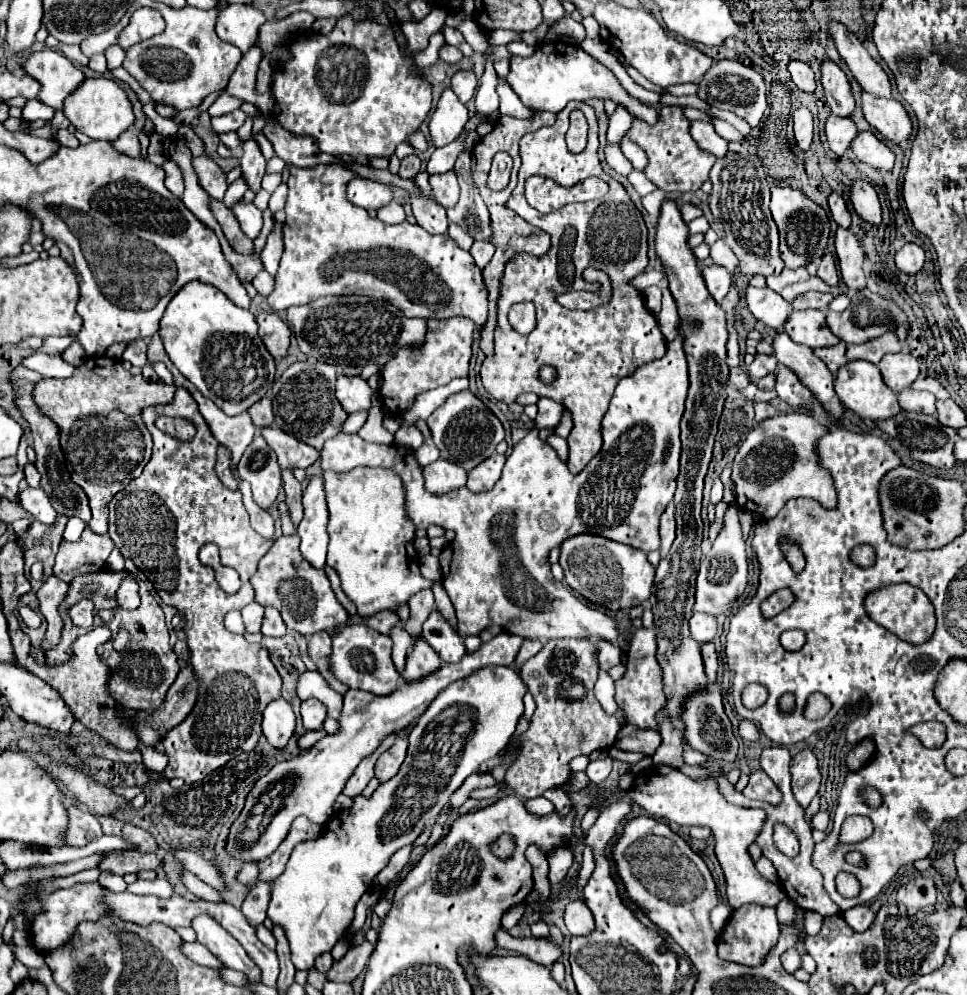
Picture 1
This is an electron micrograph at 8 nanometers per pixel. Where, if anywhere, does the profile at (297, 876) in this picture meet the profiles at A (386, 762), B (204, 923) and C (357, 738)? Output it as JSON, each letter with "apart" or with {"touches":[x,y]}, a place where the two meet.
{"A":{"touches":[400,764]},"B":"apart","C":{"touches":[460,679]}}

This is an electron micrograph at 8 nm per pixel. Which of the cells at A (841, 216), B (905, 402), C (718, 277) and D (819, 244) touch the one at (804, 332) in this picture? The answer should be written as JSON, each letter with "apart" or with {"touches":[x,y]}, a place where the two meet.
{"A":"apart","B":"apart","C":"apart","D":"apart"}

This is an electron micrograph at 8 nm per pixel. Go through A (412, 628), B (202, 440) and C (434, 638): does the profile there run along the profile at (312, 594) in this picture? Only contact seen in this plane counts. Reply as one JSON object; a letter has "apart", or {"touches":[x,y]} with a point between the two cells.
{"A":"apart","B":{"touches":[256,570]},"C":"apart"}

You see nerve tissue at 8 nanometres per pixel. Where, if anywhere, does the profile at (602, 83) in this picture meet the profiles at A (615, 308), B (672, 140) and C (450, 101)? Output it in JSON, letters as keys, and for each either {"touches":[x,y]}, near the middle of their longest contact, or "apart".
{"A":{"touches":[569,103]},"B":{"touches":[649,123]},"C":"apart"}

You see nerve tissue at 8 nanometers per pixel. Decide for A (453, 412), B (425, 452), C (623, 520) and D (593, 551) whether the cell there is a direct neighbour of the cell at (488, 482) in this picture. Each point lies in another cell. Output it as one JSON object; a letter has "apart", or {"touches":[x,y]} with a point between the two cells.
{"A":{"touches":[482,461]},"B":"apart","C":{"touches":[492,486]},"D":"apart"}

